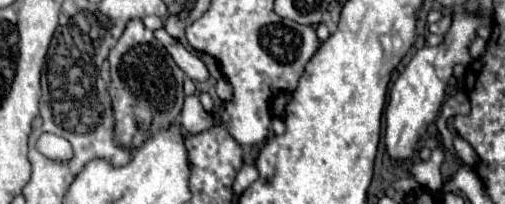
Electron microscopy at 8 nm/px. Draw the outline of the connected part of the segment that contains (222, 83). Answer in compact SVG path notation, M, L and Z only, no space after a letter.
M220 77L220 79L216 81L216 93L218 93L218 97L220 97L222 101L230 101L230 99L232 99L232 85L230 85L224 77Z

